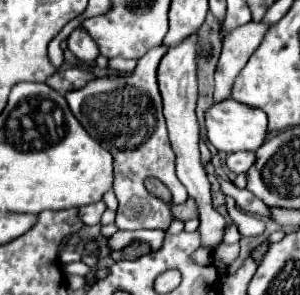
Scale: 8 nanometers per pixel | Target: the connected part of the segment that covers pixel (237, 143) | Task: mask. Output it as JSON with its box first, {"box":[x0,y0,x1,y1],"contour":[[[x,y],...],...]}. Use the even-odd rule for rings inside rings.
{"box":[207,99,269,153],"contour":[[[227,99],[221,103],[215,103],[209,111],[207,111],[207,139],[211,145],[217,147],[217,151],[225,151],[225,153],[233,153],[233,151],[255,151],[259,149],[269,131],[267,131],[267,113],[249,105],[243,105],[239,101]]]}

